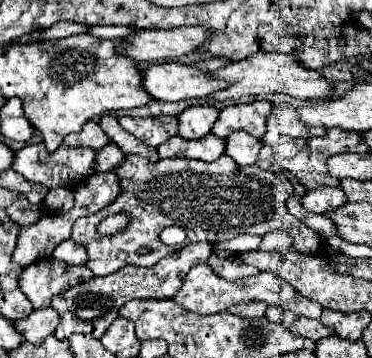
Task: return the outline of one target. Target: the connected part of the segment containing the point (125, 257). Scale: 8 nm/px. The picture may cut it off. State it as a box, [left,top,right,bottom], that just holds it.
[71,154,323,276]

